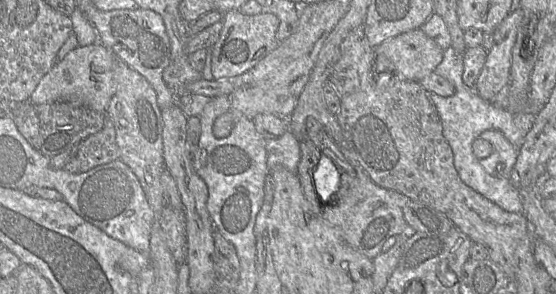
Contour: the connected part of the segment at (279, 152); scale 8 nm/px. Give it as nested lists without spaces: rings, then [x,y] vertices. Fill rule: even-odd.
[[[290,130],[280,137],[266,139],[266,149],[268,172],[281,166],[297,172],[301,158],[300,144]]]

